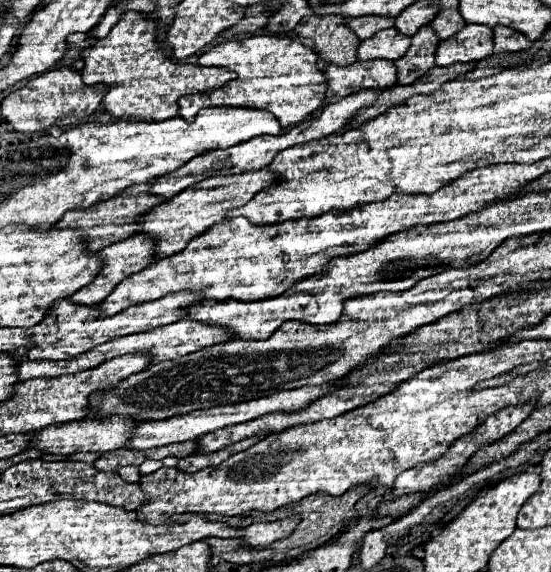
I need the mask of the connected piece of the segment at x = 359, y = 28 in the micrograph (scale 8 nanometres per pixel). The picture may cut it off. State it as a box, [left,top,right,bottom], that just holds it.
[346,17,394,39]

